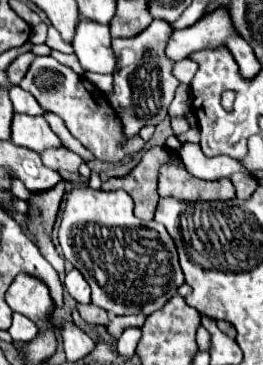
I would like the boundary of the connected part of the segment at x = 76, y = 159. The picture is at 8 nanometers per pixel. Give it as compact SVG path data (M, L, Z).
M60 146L60 148L46 148L46 152L40 154L44 166L52 168L52 170L68 170L68 172L76 172L78 166L82 164L82 158L74 152L70 152L68 148Z

